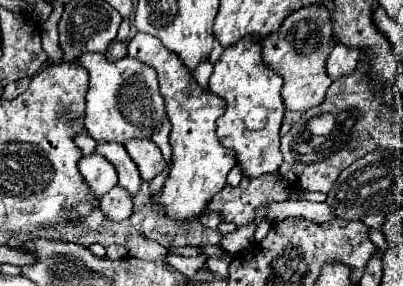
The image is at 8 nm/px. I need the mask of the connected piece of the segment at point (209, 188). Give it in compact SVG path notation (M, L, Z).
M136 32L128 40L128 56L152 66L158 74L160 94L166 104L166 114L172 124L170 146L172 146L172 170L164 182L160 202L174 220L188 220L202 214L210 198L226 186L228 172L236 166L234 150L224 148L216 136L216 120L224 114L226 106L210 90L204 90L180 62L180 58L162 46L158 38Z

